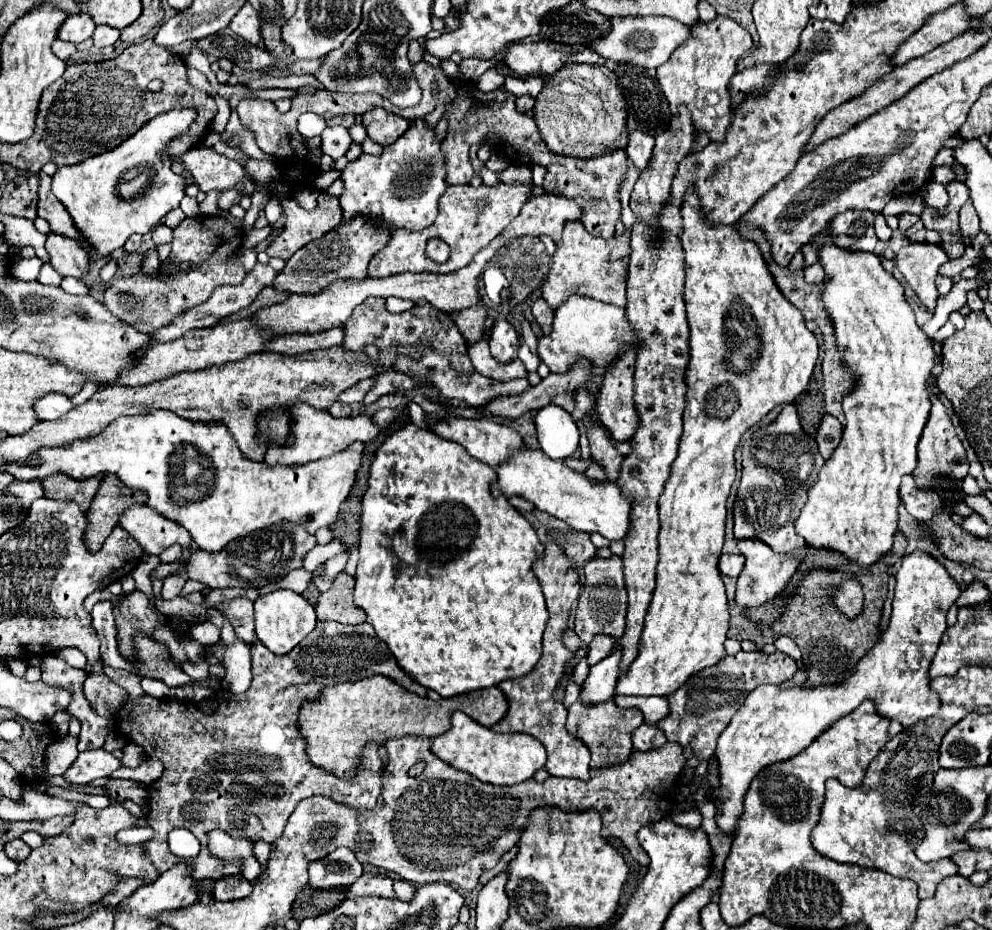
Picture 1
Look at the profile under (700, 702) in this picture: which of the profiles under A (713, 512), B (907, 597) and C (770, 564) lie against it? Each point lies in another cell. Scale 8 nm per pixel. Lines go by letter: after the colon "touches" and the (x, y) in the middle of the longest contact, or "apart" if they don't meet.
A: touches (694, 674)
B: touches (739, 708)
C: apart

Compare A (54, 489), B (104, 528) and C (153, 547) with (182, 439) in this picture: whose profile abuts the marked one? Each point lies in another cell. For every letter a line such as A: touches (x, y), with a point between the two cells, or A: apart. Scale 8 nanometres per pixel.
A: touches (71, 477)
B: touches (127, 485)
C: touches (172, 521)

